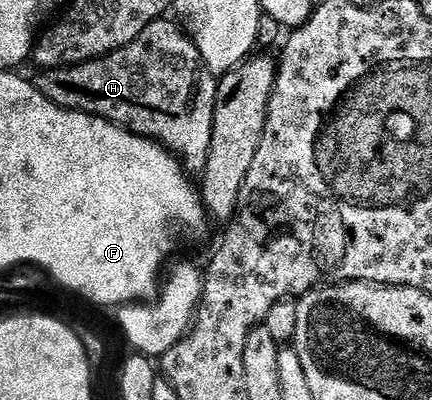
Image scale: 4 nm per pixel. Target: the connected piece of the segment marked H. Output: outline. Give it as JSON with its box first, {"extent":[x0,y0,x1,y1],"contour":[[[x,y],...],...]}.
{"extent":[34,21,198,151],"contour":[[[169,21],[141,24],[137,37],[129,36],[112,52],[92,61],[63,65],[61,69],[40,69],[34,77],[37,91],[64,109],[101,117],[176,151],[188,133],[188,124],[194,121],[198,73],[188,62],[190,42],[187,36]]]}

